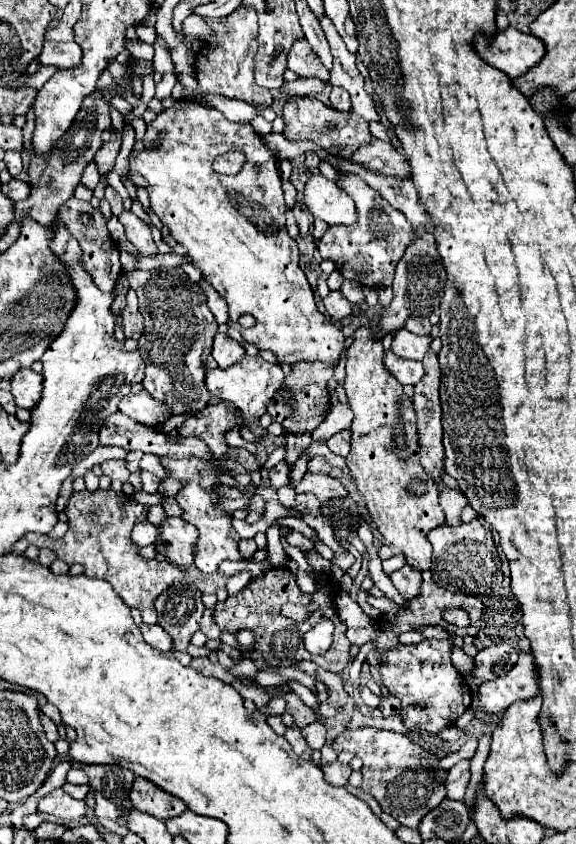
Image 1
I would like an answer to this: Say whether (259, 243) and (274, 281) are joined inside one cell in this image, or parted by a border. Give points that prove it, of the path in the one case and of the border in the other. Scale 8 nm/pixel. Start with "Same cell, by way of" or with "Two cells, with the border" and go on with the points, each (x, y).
Same cell, by way of (271, 261)

